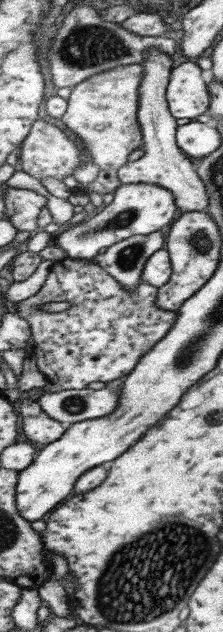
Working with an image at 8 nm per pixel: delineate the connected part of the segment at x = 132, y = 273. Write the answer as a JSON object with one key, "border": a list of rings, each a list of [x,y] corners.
{"border":[[[164,231],[150,235],[135,235],[112,245],[104,255],[97,254],[92,261],[101,265],[106,271],[128,288],[136,288],[142,281],[147,261],[164,247],[168,237]]]}

